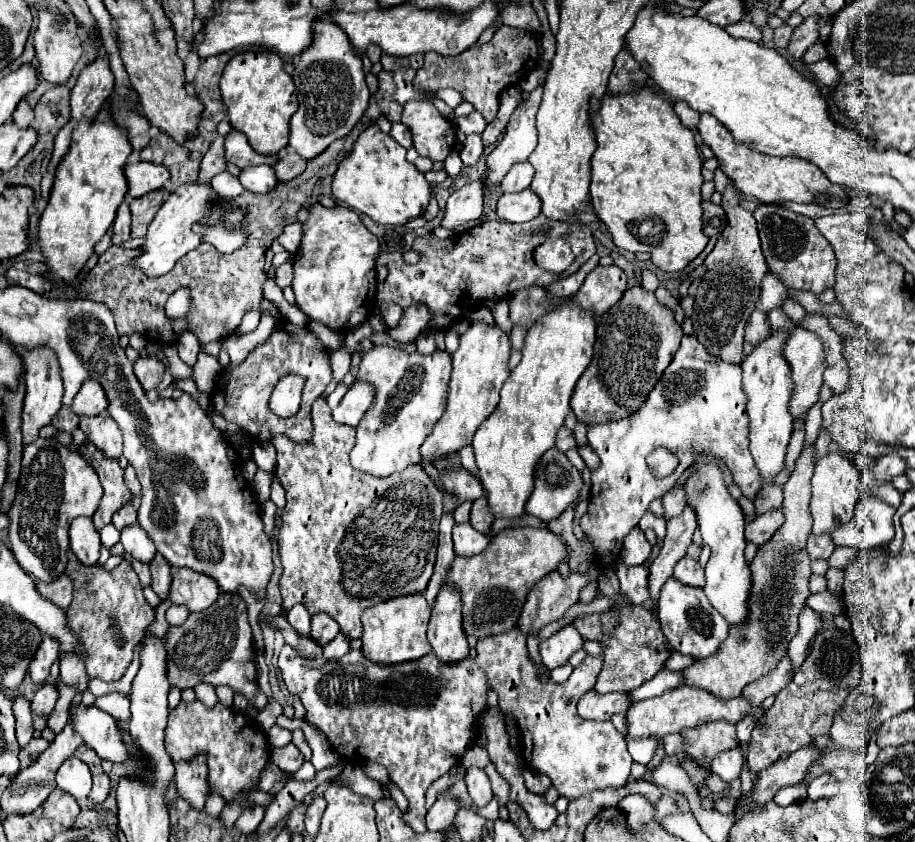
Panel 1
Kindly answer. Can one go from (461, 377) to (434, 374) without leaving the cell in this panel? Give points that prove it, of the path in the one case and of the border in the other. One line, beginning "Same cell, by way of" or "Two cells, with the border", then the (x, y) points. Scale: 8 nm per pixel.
Two cells, with the border (432, 429), (446, 409), (448, 382), (452, 373), (451, 355)

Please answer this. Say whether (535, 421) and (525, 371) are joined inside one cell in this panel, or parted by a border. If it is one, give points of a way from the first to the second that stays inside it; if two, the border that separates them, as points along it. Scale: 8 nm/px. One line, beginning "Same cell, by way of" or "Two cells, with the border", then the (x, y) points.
Same cell, by way of (521, 403), (525, 388)

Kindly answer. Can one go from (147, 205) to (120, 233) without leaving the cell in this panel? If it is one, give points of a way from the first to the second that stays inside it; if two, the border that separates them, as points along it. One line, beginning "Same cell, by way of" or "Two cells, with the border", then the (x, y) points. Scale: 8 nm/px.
Two cells, with the border (129, 200), (129, 207), (131, 212), (131, 238)

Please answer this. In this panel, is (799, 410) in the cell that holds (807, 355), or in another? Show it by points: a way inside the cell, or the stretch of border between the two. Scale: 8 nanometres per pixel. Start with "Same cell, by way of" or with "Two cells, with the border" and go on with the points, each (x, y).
Same cell, by way of (807, 368)

